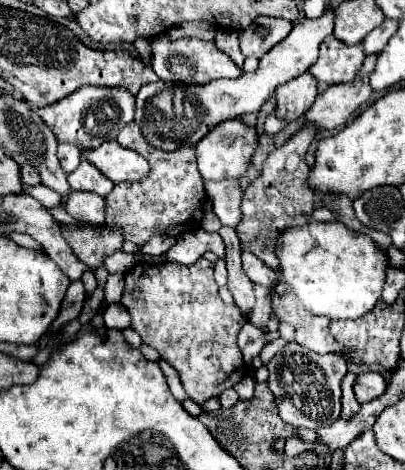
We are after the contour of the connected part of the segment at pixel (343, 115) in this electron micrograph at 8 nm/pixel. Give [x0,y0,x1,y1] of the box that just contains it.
[304,54,378,132]

